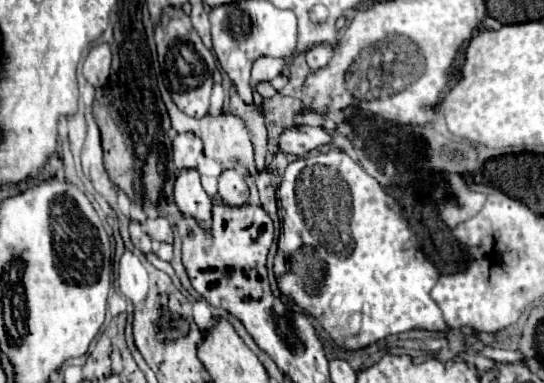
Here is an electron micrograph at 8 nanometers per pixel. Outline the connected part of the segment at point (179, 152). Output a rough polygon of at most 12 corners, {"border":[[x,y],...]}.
{"border":[[192,132],[174,138],[178,170],[196,168],[202,154],[194,154],[200,140]]}

